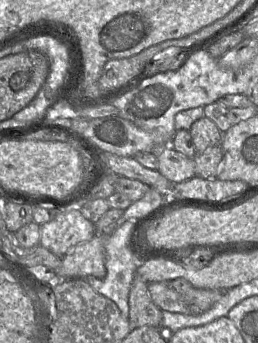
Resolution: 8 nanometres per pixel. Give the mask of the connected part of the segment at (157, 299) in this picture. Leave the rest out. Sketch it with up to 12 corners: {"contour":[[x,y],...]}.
{"contour":[[183,278],[148,283],[162,310],[199,315],[226,290]]}

